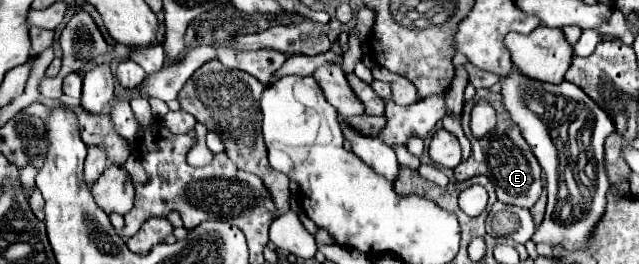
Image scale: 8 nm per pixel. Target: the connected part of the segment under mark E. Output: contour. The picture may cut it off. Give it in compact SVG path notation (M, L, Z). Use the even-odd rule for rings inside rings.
M477 89L475 97L471 101L465 103L463 107L463 119L461 119L463 131L471 141L471 157L465 163L459 163L455 167L455 179L463 181L463 179L471 179L475 175L485 175L491 179L491 183L497 189L497 199L507 203L507 205L519 205L525 209L531 209L537 199L541 197L543 191L543 183L541 183L541 167L535 159L535 155L531 153L531 147L527 145L527 141L523 139L519 127L513 123L511 115L507 115L503 103L501 103L501 95L499 93L491 93L489 89ZM479 99L487 99L495 109L501 109L501 125L495 127L495 131L491 131L487 137L483 139L475 139L469 131L469 113L473 109L473 105Z

